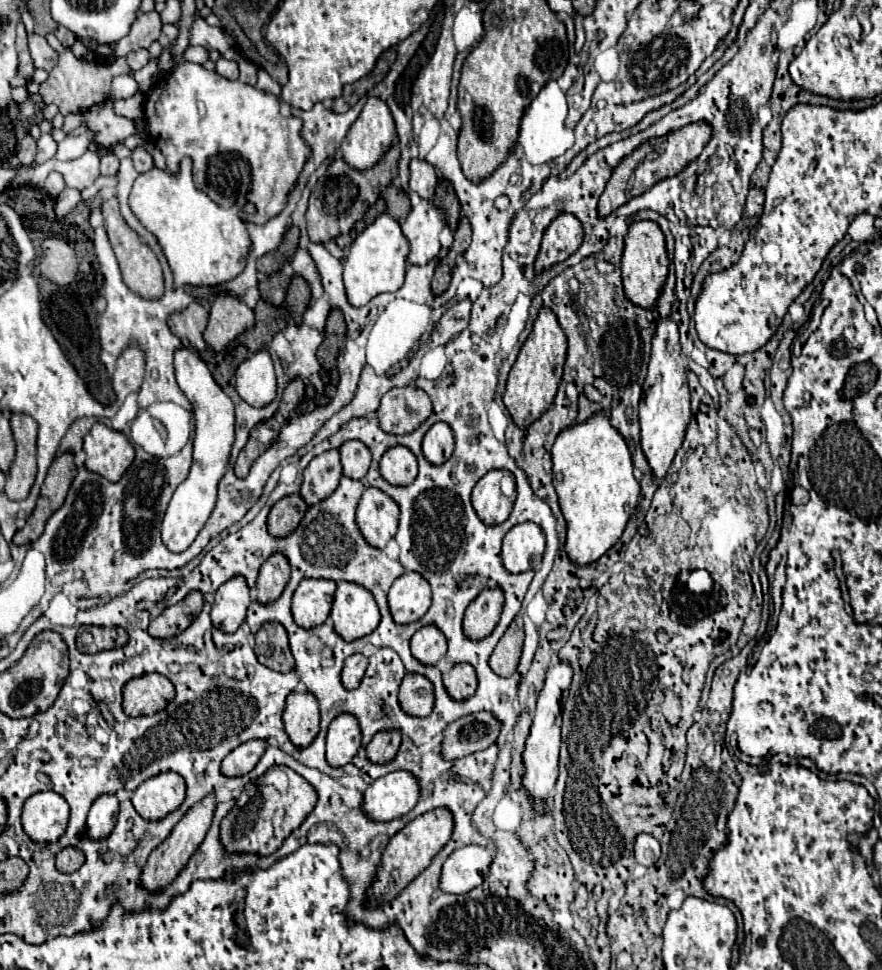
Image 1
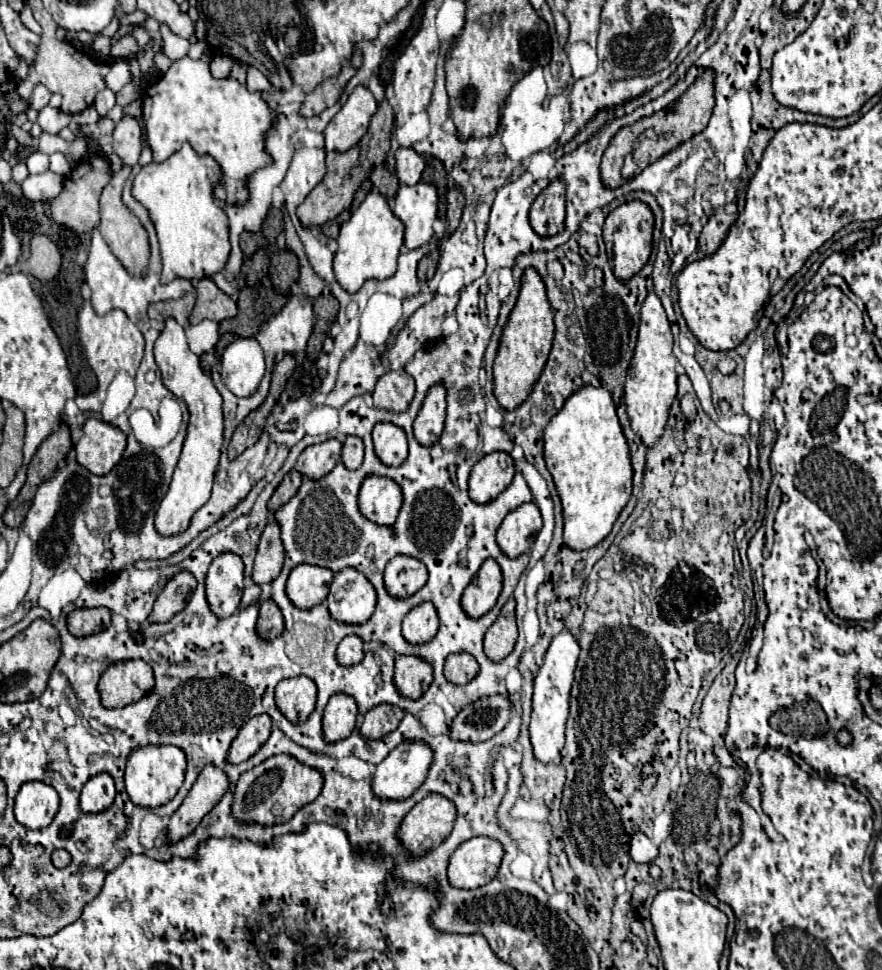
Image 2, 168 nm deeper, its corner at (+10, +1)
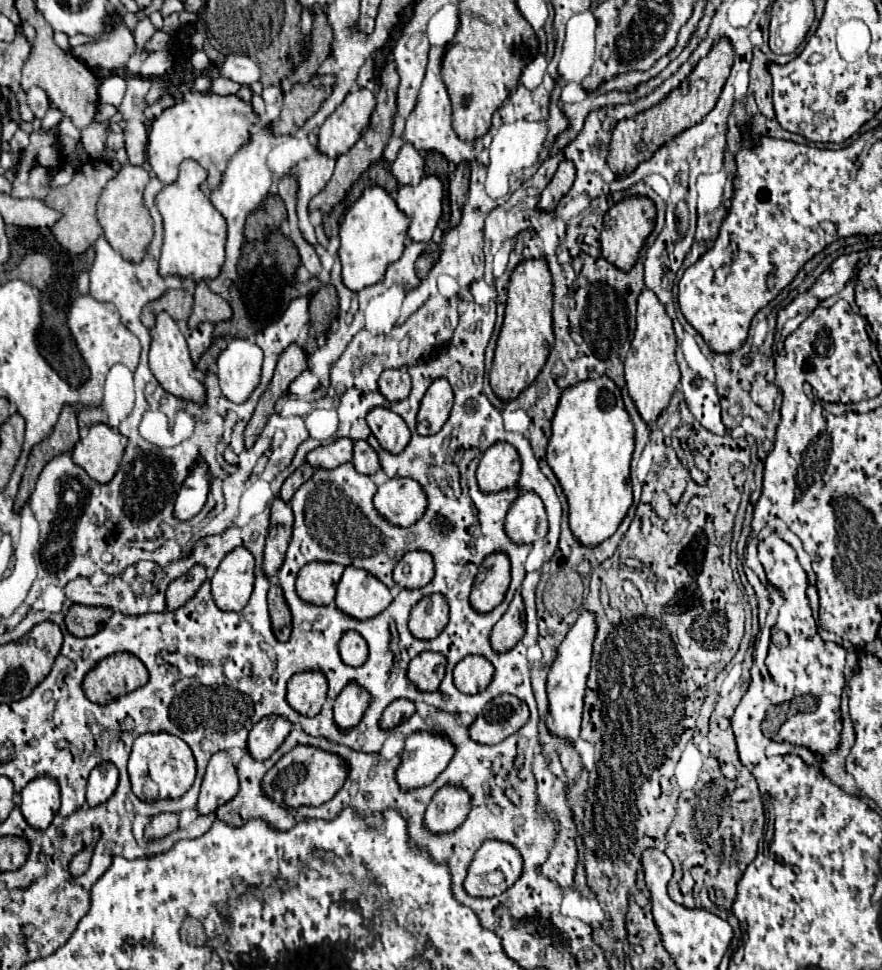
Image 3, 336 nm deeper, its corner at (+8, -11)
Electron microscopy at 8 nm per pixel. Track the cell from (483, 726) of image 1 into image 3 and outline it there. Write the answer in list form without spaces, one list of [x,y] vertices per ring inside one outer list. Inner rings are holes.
[[[514,695],[492,699],[470,725],[470,739],[482,745],[496,745],[514,735],[528,721],[528,707]]]

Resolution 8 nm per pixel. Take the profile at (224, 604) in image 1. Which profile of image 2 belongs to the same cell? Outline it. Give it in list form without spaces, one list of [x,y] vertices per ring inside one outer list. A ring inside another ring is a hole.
[[[220,553],[206,575],[206,599],[218,617],[230,617],[242,599],[244,563],[236,553]]]

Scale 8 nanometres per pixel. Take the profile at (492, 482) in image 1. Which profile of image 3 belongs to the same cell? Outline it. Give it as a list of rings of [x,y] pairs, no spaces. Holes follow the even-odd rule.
[[[506,443],[492,445],[478,465],[476,479],[482,493],[500,493],[516,487],[520,479],[520,461],[516,449]]]

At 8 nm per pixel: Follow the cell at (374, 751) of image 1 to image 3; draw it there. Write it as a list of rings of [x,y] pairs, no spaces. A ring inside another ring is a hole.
[[[392,701],[384,713],[382,713],[382,719],[380,719],[380,727],[382,729],[396,729],[400,723],[404,723],[406,719],[410,719],[414,715],[414,703],[410,701]]]

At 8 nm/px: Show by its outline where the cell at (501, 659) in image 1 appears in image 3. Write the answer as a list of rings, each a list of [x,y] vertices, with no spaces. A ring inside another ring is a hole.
[[[516,593],[508,611],[492,629],[492,637],[490,637],[492,649],[496,653],[506,653],[514,649],[514,645],[522,639],[522,635],[524,635],[524,603],[520,593]]]

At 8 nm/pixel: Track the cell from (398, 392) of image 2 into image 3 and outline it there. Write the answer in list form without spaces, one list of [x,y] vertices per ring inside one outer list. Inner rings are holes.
[[[386,369],[378,379],[378,389],[388,401],[404,401],[410,395],[410,377],[406,369]]]

